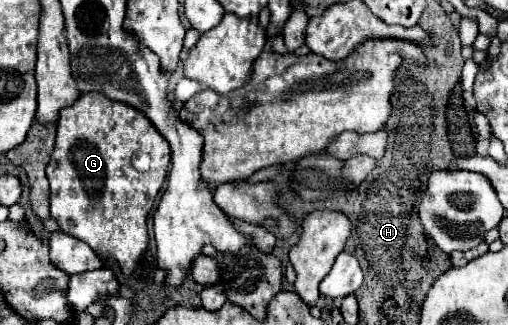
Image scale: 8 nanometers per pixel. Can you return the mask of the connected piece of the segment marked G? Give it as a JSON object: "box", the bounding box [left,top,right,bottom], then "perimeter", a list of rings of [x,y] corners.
{"box":[46,93,170,275],"perimeter":[[[84,93],[70,107],[60,111],[56,145],[52,151],[54,167],[46,167],[50,181],[50,213],[60,231],[88,243],[98,257],[114,257],[126,275],[138,269],[140,257],[148,247],[146,217],[166,179],[170,165],[168,141],[138,109],[112,101],[102,93]]]}

